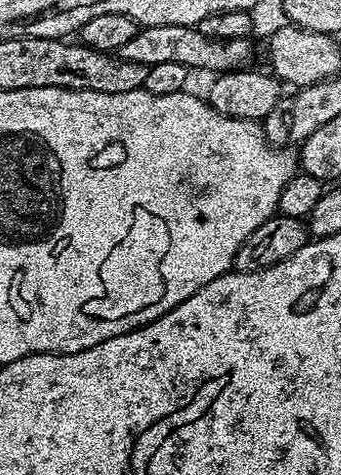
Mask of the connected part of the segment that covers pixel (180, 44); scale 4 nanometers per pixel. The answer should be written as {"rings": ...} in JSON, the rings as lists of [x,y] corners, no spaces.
{"rings":[[[163,23],[162,25],[142,25],[137,34],[123,47],[119,47],[116,56],[127,63],[143,63],[147,68],[155,67],[155,63],[183,63],[191,71],[206,69],[209,75],[230,73],[250,64],[249,56],[253,53],[252,40],[243,39],[211,39],[203,35],[196,27],[179,23]]]}

